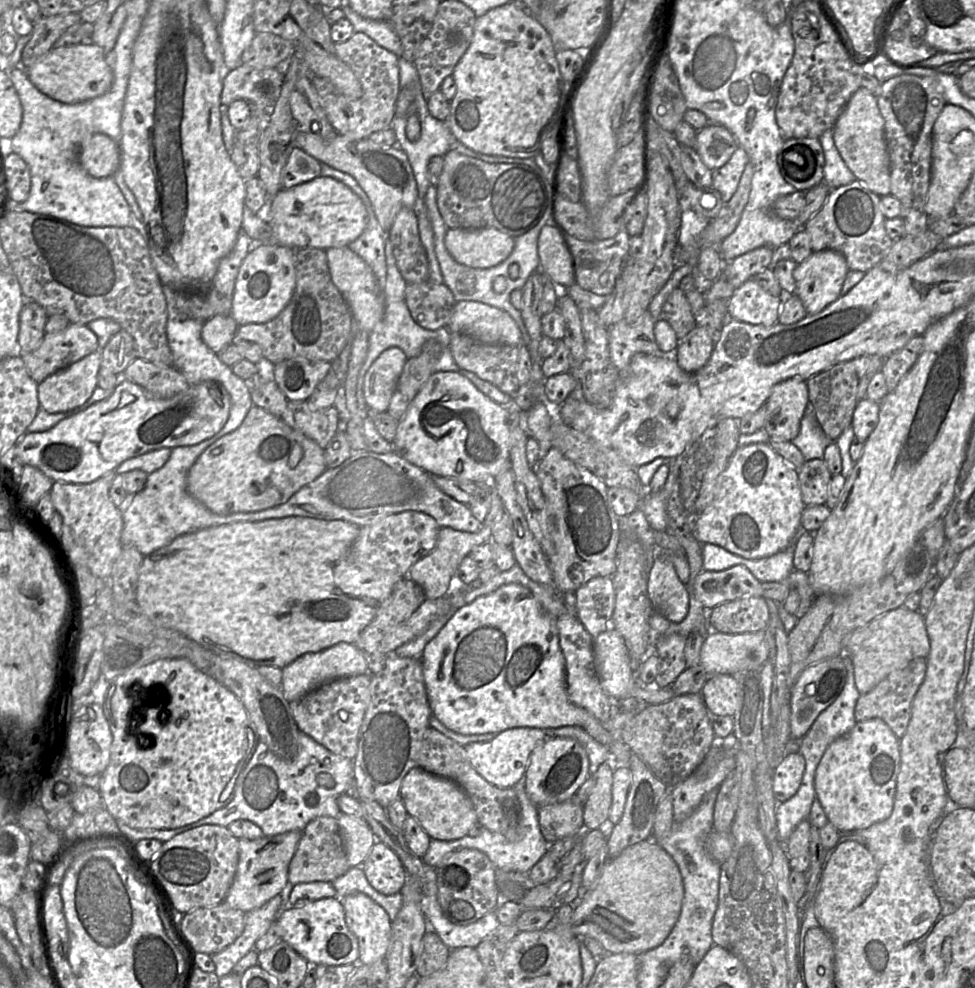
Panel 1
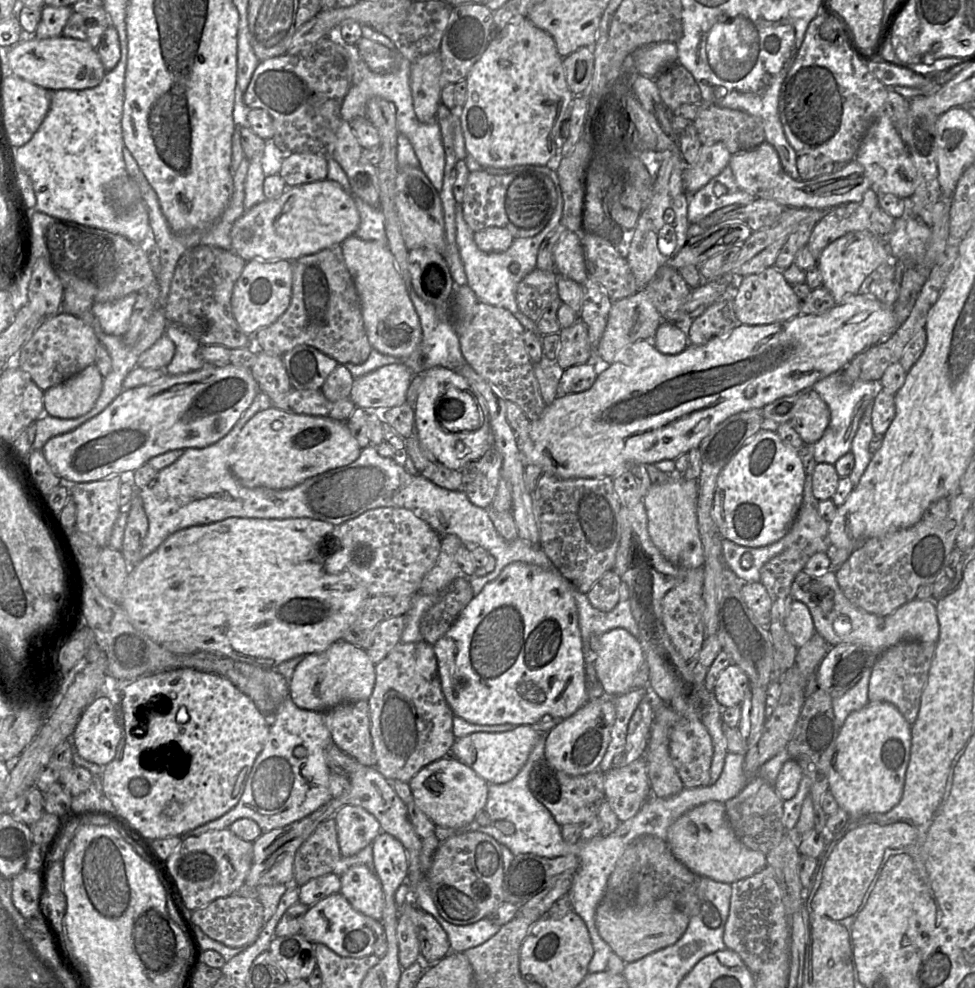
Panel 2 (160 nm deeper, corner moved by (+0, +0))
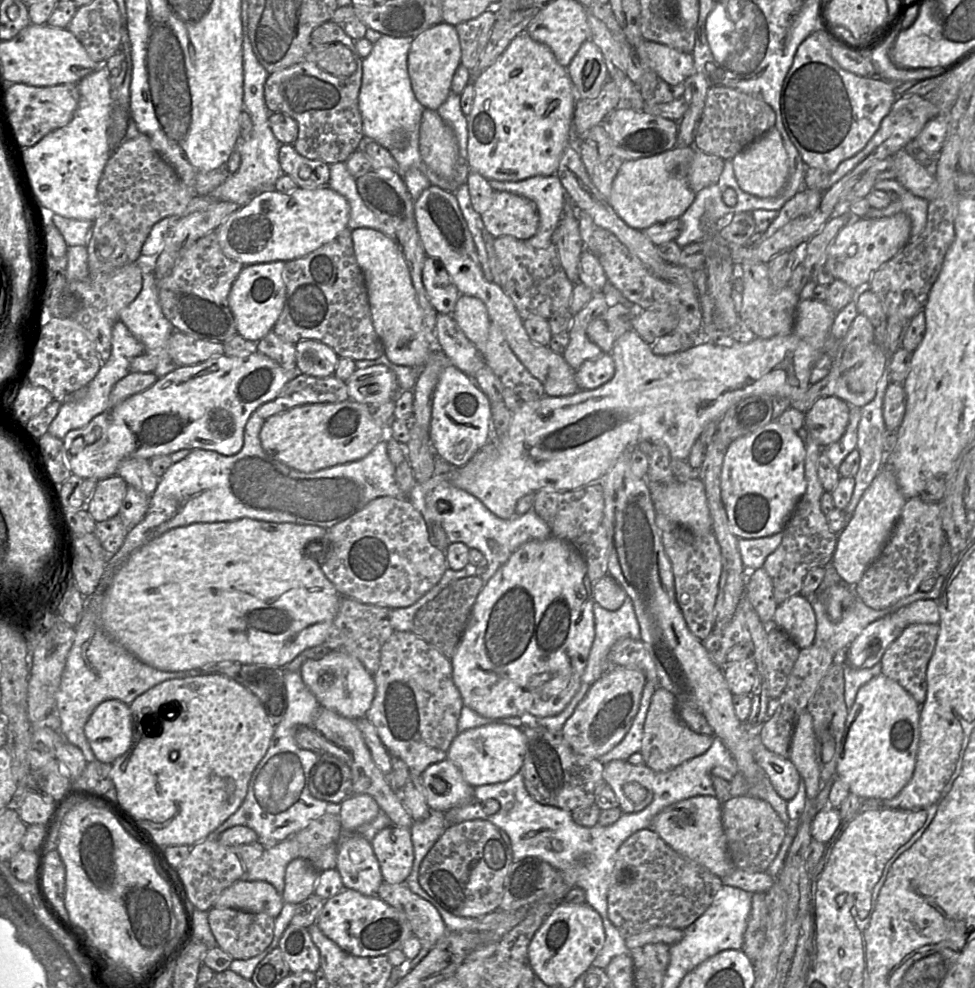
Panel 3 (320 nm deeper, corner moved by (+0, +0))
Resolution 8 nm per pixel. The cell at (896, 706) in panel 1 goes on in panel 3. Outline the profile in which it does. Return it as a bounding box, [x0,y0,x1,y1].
[880,624,939,705]

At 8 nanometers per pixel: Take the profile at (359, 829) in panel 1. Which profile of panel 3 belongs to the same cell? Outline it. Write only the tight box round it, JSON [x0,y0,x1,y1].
[337,794,380,834]

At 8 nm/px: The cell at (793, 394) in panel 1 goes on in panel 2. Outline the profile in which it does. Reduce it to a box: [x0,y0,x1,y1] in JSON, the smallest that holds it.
[789,389,830,445]

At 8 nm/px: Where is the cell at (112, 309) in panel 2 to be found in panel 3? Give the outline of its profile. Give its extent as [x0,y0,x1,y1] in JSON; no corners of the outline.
[119,253,177,379]

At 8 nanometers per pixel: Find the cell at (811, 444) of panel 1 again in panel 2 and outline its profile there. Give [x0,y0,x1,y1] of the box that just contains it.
[812,370,882,465]

